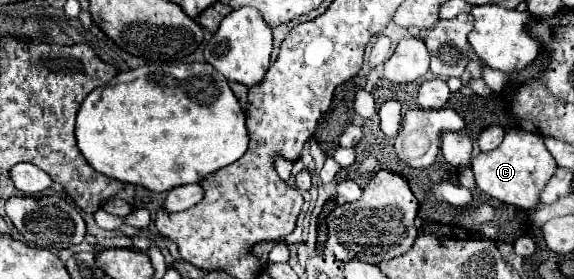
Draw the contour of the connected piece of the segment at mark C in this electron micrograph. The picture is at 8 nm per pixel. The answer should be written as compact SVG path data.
M510 129L502 141L502 145L494 151L480 153L472 159L472 171L478 187L490 197L516 205L520 209L530 209L540 201L540 193L546 183L556 173L556 159L544 145L544 139L534 133L524 133L520 129Z

